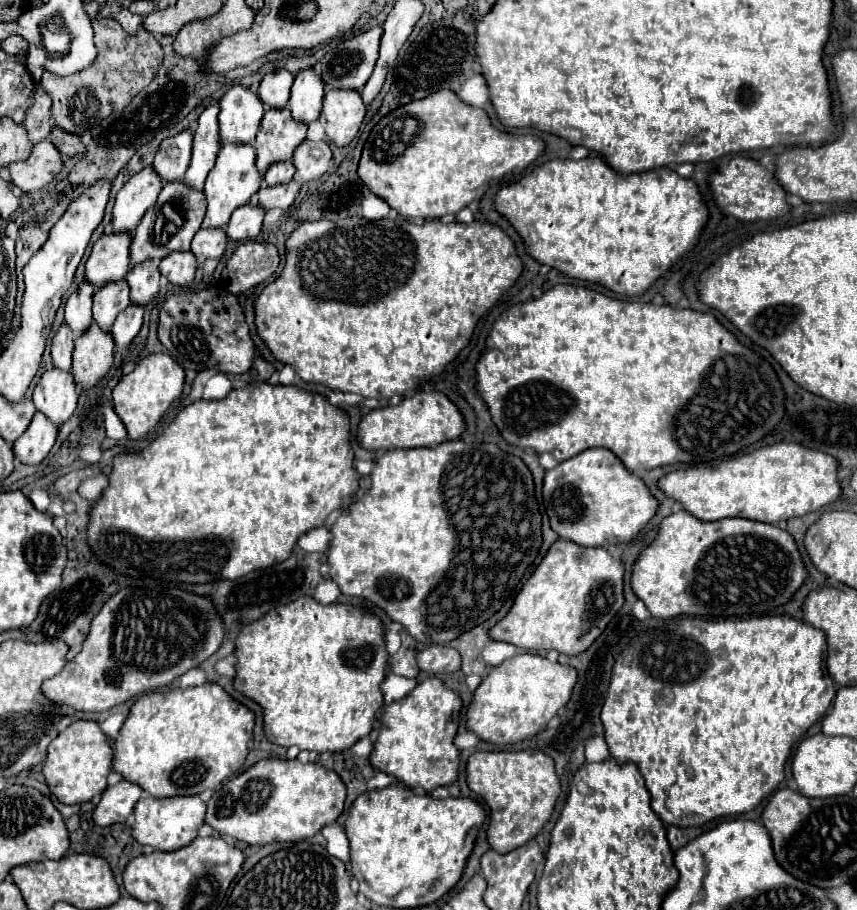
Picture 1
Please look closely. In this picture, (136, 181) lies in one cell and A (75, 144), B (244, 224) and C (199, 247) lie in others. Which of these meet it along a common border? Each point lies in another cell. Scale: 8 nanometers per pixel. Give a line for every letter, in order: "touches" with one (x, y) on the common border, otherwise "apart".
A: apart
B: apart
C: apart

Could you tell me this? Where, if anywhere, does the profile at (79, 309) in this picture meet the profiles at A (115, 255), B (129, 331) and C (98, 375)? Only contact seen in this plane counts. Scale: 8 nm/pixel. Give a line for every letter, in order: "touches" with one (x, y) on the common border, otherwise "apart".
A: touches (90, 284)
B: apart
C: touches (86, 331)

